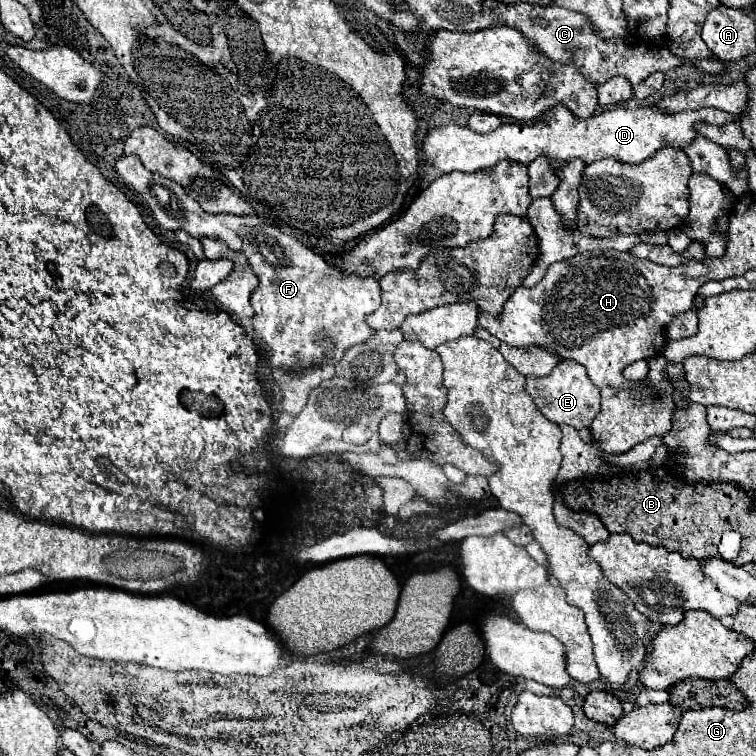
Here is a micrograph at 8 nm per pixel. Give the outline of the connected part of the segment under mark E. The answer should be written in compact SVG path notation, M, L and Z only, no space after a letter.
M577 361L559 363L547 377L527 377L525 389L541 413L557 425L571 425L577 430L591 427L595 415L599 413L599 389L593 381L589 381L585 367Z

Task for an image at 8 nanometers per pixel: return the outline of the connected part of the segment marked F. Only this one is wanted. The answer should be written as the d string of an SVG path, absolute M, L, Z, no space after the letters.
M137 155L121 157L115 163L115 169L147 201L147 205L155 213L157 223L163 229L169 229L169 231L183 229L199 241L205 239L205 237L215 239L215 241L223 241L229 249L241 251L247 257L253 273L259 279L257 289L251 293L251 305L255 309L251 325L257 331L257 335L261 337L261 341L267 343L267 347L269 347L269 365L271 365L273 371L275 369L305 371L313 365L323 365L323 363L335 365L337 361L341 361L345 349L349 349L357 343L365 343L375 333L365 323L365 315L373 313L381 305L381 289L379 289L379 281L375 277L361 279L361 277L343 275L335 267L329 267L321 259L321 255L317 255L313 249L305 247L299 239L295 239L291 235L285 235L279 227L273 227L273 225L265 223L257 215L229 215L229 213L211 215L211 213L205 213L201 209L201 205L197 205L197 201L193 201L181 189L181 185L177 185L177 183L173 183L165 177L159 177L157 173L147 171L141 165Z

